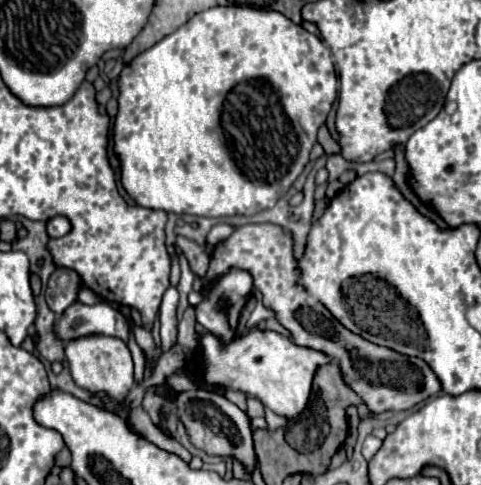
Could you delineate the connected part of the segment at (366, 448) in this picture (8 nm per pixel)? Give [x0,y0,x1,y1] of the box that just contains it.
[362,435,382,461]

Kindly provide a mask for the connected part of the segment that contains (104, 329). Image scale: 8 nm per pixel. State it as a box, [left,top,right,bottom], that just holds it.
[56,303,130,343]

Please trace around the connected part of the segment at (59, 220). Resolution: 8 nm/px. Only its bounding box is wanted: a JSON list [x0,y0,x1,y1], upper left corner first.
[46,217,70,237]

